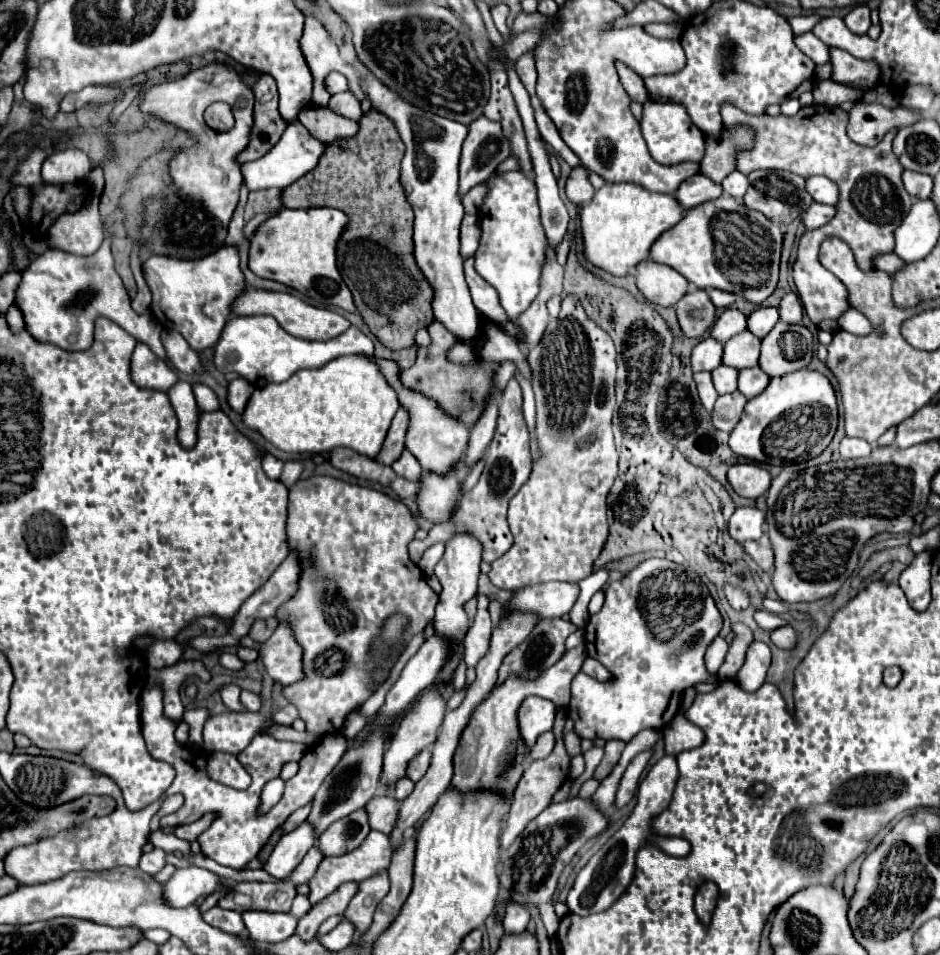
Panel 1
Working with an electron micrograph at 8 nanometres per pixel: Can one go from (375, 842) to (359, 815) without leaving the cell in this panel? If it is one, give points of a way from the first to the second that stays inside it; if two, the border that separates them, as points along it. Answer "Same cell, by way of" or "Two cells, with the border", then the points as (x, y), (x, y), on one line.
Two cells, with the border (323, 859), (347, 854), (349, 851), (355, 850), (362, 844), (371, 830)

